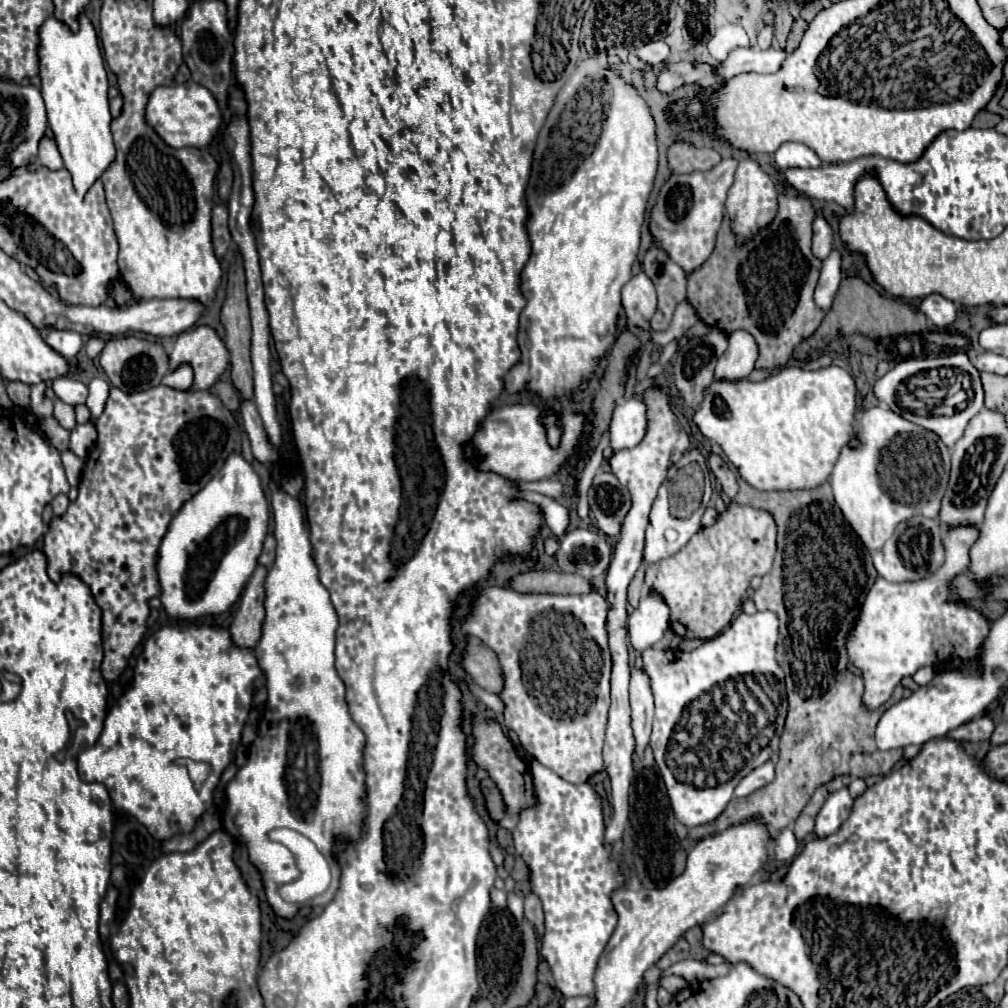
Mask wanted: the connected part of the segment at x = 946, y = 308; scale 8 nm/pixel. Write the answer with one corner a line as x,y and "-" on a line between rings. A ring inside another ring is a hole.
929,295
929,297
925,297
919,309
921,309
921,311
927,315
927,319
929,319
931,323
935,323
937,327
947,327
947,325
951,325
951,323
955,321
955,317
957,317
957,307
955,307
949,299
945,299
945,297
941,297
941,295

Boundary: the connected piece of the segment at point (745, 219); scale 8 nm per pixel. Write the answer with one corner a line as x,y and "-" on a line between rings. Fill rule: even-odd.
755,159
739,161
737,173
735,173
735,183
729,189
725,207
727,207
727,215
733,221
733,233
737,233
737,237
745,237
745,239
753,237
753,233
757,233
757,229
761,229
761,225
767,225
769,221
773,221
773,213
777,213
775,183
769,177
769,173
765,173

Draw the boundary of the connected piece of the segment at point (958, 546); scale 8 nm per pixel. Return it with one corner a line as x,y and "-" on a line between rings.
975,525
947,527
943,537
945,563
931,577
905,583
887,583
883,577
875,581
861,607
857,629
853,629
847,641
849,657
863,675
863,707
867,711
879,709
893,695
893,689
903,677
915,675
921,667
935,665
941,649
947,649
947,659
959,657
973,673
983,673
983,641
993,623
981,611
967,607
961,599
949,601
951,581
969,571
969,549
977,539
979,529

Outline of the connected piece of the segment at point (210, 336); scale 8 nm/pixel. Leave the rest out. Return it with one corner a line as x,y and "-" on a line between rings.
195,327
177,337
175,349
169,355
169,369
177,371
181,365
191,365
193,383
189,391
209,389
225,371
229,353
223,341
209,327

